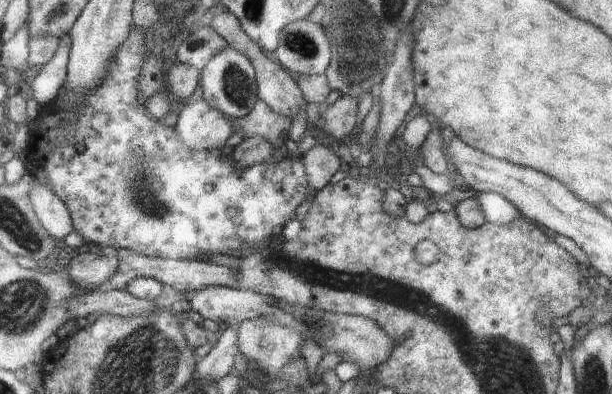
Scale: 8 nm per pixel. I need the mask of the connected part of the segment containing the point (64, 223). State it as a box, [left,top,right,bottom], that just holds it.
[31,178,76,240]

